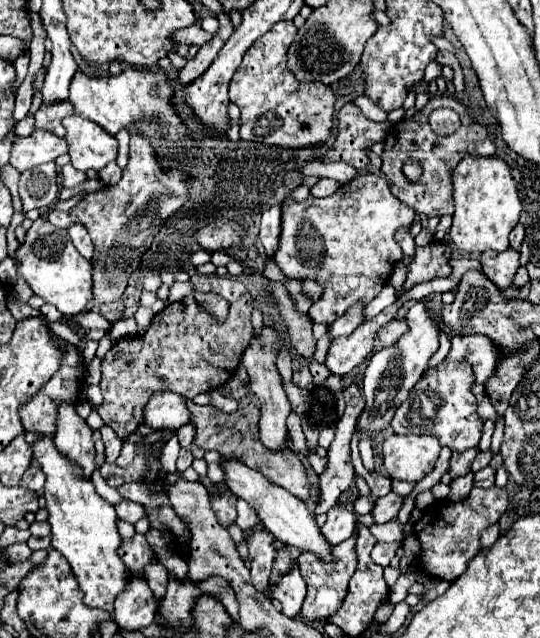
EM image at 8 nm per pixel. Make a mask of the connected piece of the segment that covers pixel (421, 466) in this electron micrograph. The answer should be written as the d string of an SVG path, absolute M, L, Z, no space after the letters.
M393 434L383 442L383 464L391 478L419 482L433 470L439 450L441 444L433 436Z

